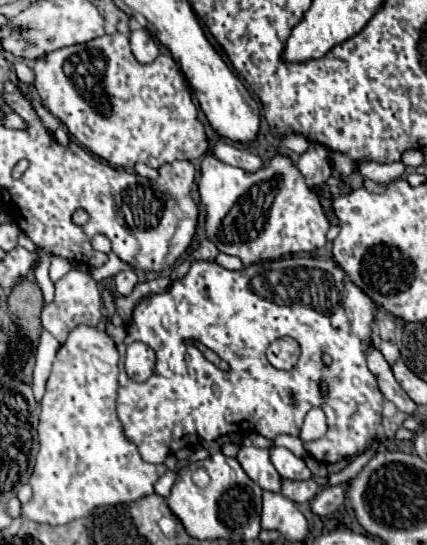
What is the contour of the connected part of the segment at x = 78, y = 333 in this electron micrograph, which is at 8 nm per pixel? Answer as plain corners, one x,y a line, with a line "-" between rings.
80,326
80,328
74,328
68,336
68,340
60,346
58,354
56,354
56,360
54,360
54,366
52,366
52,374
48,378
48,384
46,384
46,394
40,402
40,424
38,424
38,442
40,442
40,450
38,450
38,456
36,456
36,464
34,464
34,472
30,476
30,486
32,486
32,500
28,504
22,506
22,514
26,518
32,518
34,522
46,522
46,524
52,524
52,526
62,526
62,524
68,524
76,518
84,518
88,516
94,508
98,506
108,506
108,504
124,504
124,502
132,502
132,500
138,500
142,496
148,496
154,492
154,482
166,472
166,466
160,464
148,464
140,458
140,454
136,452
136,446
130,444
130,440
124,436
122,428
120,428
120,422
118,422
118,416
116,416
116,392
118,392
119,383
119,359
120,355
112,338
106,334
106,332
98,332
96,328
88,328
88,326

